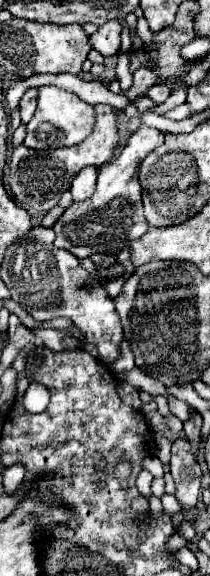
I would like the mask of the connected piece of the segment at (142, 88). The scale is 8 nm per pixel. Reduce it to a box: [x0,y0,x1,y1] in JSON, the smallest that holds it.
[125,68,159,102]

